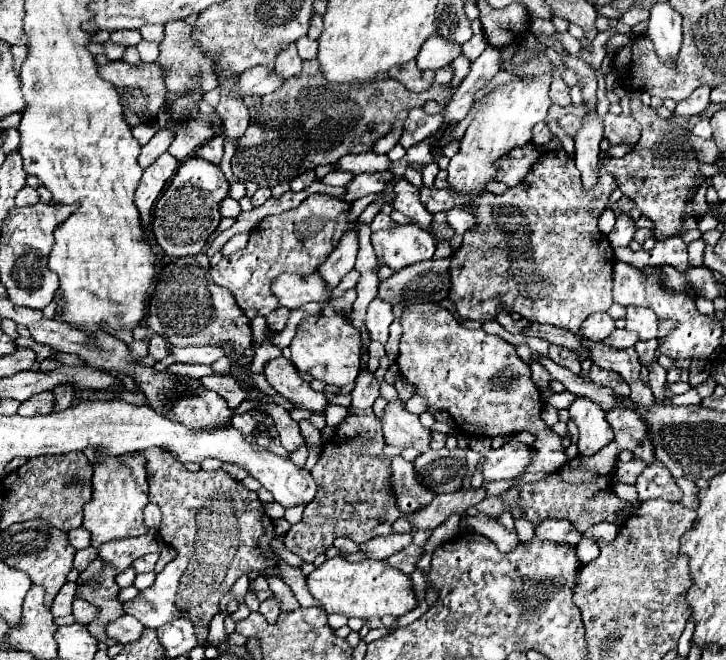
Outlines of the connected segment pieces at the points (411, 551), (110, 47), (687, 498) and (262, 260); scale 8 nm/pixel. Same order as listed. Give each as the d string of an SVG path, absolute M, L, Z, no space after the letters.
M411 543L409 547L401 549L399 553L387 557L387 559L385 559L385 565L393 567L393 569L399 569L399 571L403 571L403 573L413 573L413 571L415 571L415 563L417 563L419 557L421 557L421 551L423 551L423 547L417 547L417 545Z
M107 41L107 43L103 43L103 45L105 45L105 57L107 57L107 59L115 61L115 59L121 59L121 57L123 57L125 45L117 45L117 43L113 43L113 41Z
M681 477L681 479L677 479L677 485L679 485L679 489L683 491L681 503L683 503L685 507L689 507L689 509L697 509L697 507L699 507L699 499L697 499L699 489L695 487L695 483L689 481L689 479L685 479L685 477Z
M313 193L301 201L299 207L283 211L279 215L265 217L251 233L245 249L223 257L215 267L211 267L211 277L219 287L225 287L233 293L239 309L253 319L255 315L267 317L278 307L277 298L271 293L271 285L275 277L281 273L297 273L309 275L313 273L327 255L337 247L341 235L353 227L347 223L345 215L349 211L349 203L343 199Z

